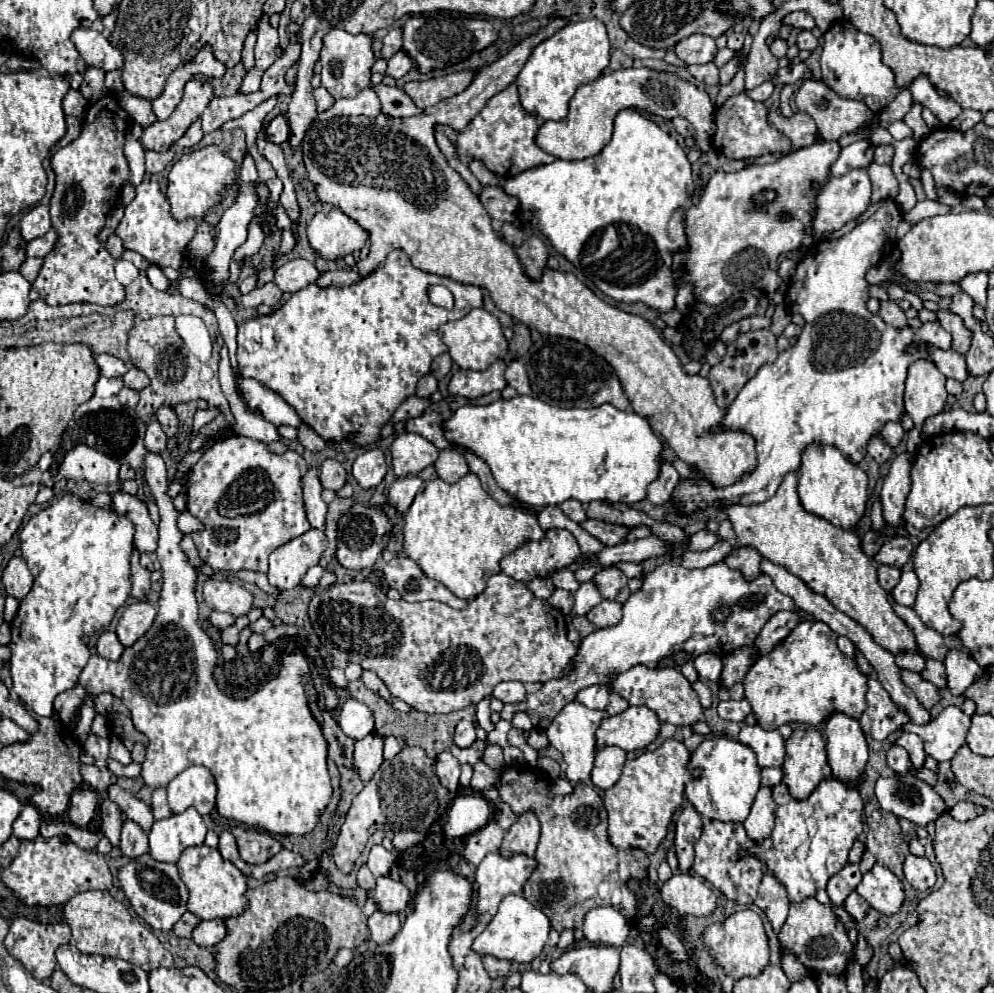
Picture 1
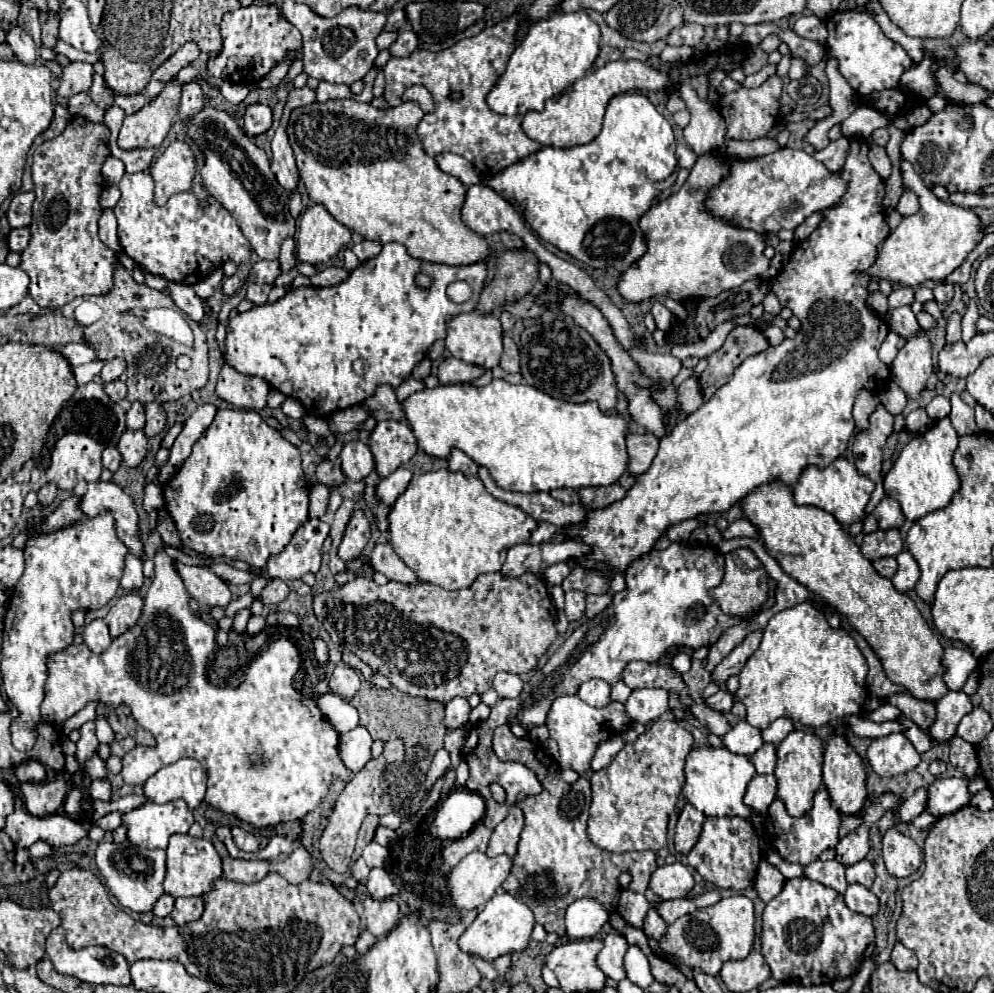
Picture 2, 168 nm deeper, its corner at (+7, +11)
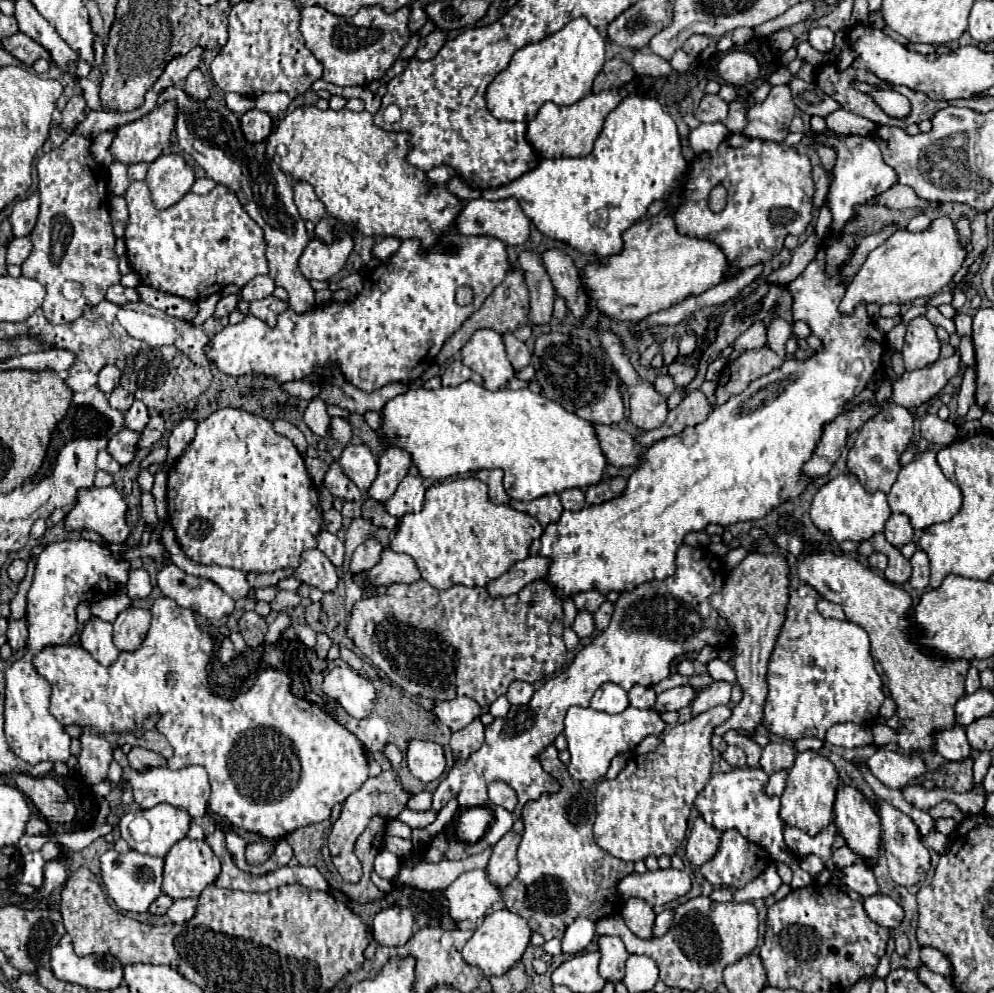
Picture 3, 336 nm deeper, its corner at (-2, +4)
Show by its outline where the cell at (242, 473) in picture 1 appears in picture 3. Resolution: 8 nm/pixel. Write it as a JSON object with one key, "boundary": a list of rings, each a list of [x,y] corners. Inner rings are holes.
{"boundary":[[[232,407],[218,409],[208,419],[200,421],[194,441],[190,443],[190,447],[184,451],[184,455],[168,471],[168,515],[170,515],[170,523],[172,523],[172,529],[176,533],[176,539],[178,539],[180,547],[182,547],[182,551],[192,561],[198,561],[198,563],[204,563],[204,565],[224,565],[224,567],[240,569],[244,573],[248,573],[248,571],[274,573],[274,571],[280,571],[280,569],[296,567],[298,559],[300,559],[300,553],[306,551],[306,549],[316,547],[316,539],[318,539],[318,533],[322,531],[322,523],[324,523],[316,487],[314,487],[314,483],[312,483],[312,479],[310,479],[310,475],[306,471],[304,459],[298,453],[298,449],[294,447],[294,443],[288,437],[276,433],[268,419],[252,415],[252,413],[246,413],[242,409],[232,409]]]}

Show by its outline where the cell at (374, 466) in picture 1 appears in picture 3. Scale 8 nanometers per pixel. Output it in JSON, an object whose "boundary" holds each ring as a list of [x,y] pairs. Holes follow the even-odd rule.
{"boundary":[[[348,445],[340,457],[340,467],[360,491],[368,491],[378,475],[378,463],[366,445]]]}

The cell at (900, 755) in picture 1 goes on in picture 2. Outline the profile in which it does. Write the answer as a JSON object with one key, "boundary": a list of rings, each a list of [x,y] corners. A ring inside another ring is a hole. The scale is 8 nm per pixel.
{"boundary":[[[889,734],[871,742],[867,760],[881,778],[891,778],[913,770],[921,762],[921,756],[903,734]]]}

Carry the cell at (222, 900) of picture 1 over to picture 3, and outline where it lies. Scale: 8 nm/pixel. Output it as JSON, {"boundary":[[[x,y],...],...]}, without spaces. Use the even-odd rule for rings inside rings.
{"boundary":[[[190,837],[180,839],[166,855],[164,859],[164,883],[162,893],[172,899],[186,899],[186,897],[198,897],[208,885],[212,885],[220,875],[220,861],[214,855],[214,851],[208,847],[206,841],[196,841]]]}

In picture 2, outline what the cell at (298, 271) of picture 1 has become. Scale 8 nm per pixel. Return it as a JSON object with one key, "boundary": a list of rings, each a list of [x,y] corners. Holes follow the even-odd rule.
{"boundary":[[[259,260],[253,264],[251,272],[249,272],[249,282],[255,284],[273,284],[273,280],[281,274],[279,262],[267,262],[267,260]]]}

